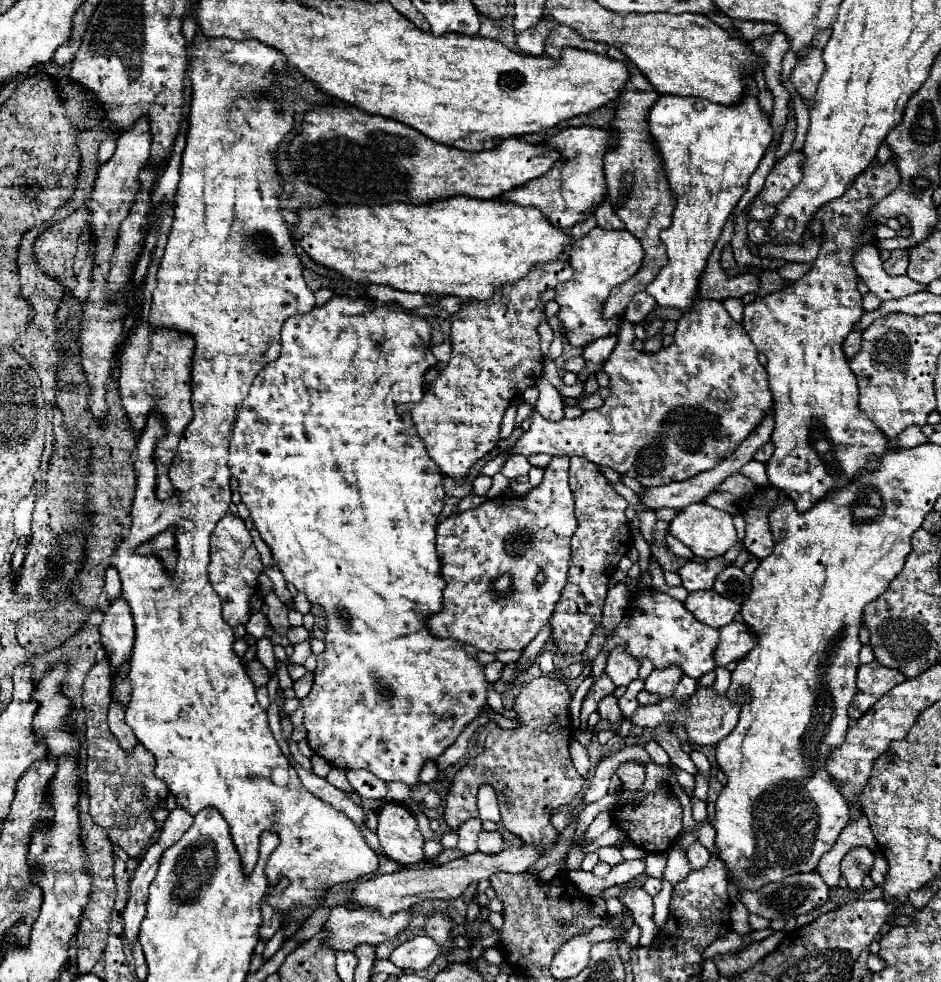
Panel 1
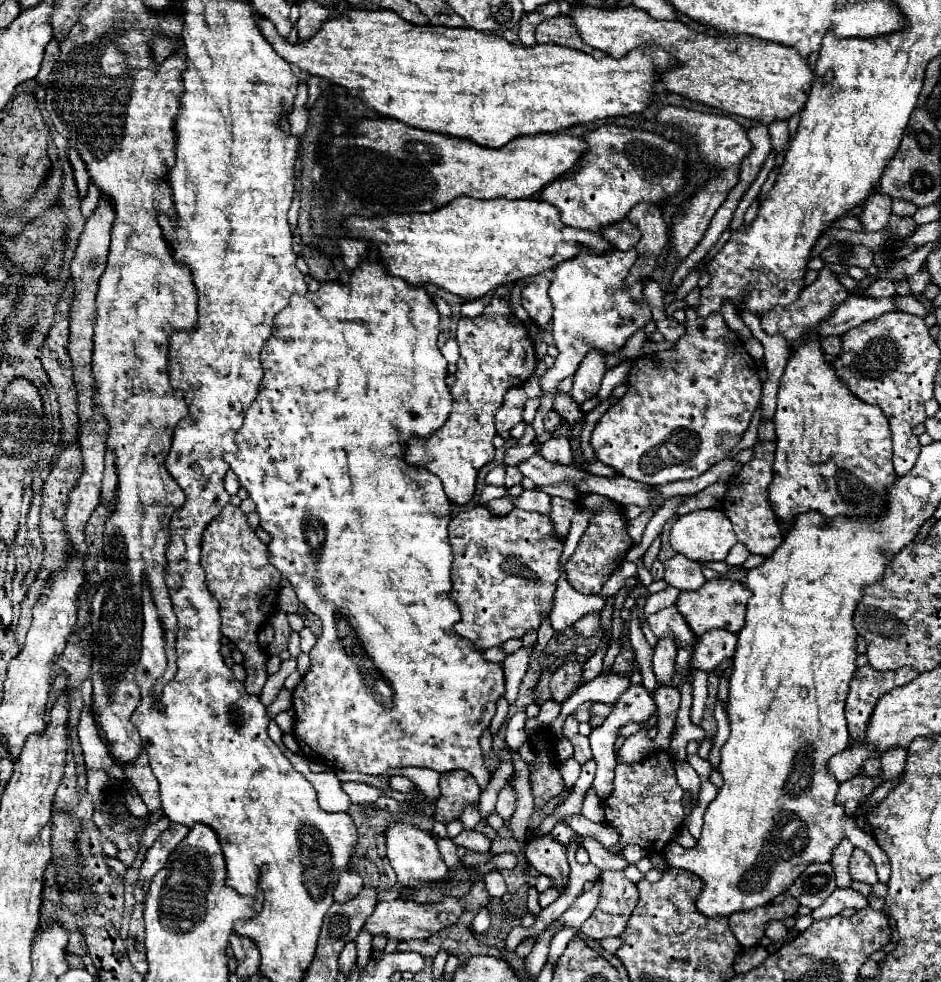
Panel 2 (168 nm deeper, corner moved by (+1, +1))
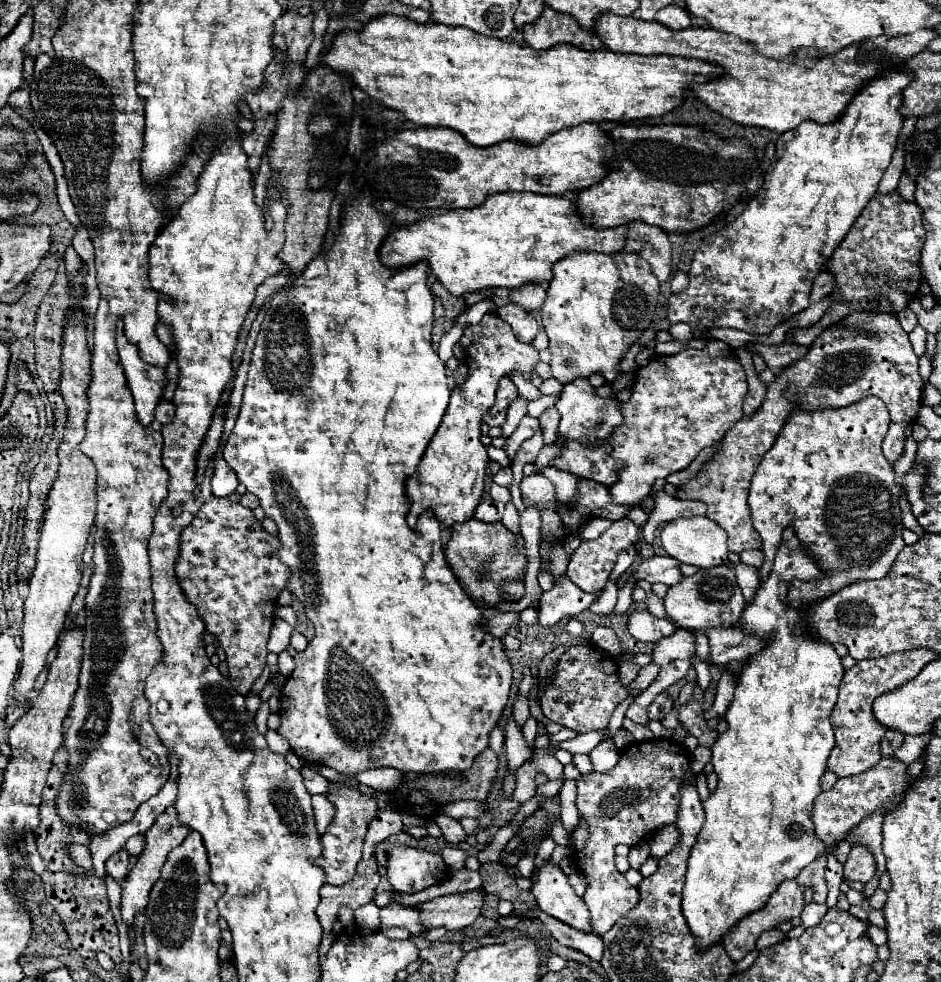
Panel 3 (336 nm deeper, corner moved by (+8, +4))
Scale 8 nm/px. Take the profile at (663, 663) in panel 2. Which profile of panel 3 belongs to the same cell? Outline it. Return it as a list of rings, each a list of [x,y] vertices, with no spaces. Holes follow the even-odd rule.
[[[638,610],[638,612],[630,614],[630,618],[628,618],[628,632],[642,642],[654,644],[660,638],[674,634],[676,626],[668,620],[654,618],[648,610]]]

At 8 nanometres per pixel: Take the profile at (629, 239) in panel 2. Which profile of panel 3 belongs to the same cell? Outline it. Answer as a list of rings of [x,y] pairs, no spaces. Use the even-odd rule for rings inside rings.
[[[634,222],[628,226],[628,240],[624,250],[640,254],[652,266],[652,274],[660,282],[668,282],[672,270],[670,270],[670,240],[666,232],[662,232],[656,226]]]

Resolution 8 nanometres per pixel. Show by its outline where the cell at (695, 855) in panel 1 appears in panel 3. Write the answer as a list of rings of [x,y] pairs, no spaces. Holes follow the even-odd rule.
[[[668,824],[666,828],[658,830],[656,836],[650,842],[650,856],[652,858],[662,858],[670,852],[670,848],[674,848],[674,844],[678,842],[678,830],[674,824]]]

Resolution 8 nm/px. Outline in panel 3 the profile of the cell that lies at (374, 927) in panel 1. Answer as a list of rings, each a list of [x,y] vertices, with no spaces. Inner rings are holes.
[[[482,888],[462,894],[448,894],[418,904],[418,914],[428,930],[438,926],[444,926],[448,930],[460,930],[470,926],[480,916],[484,900],[486,892]]]

